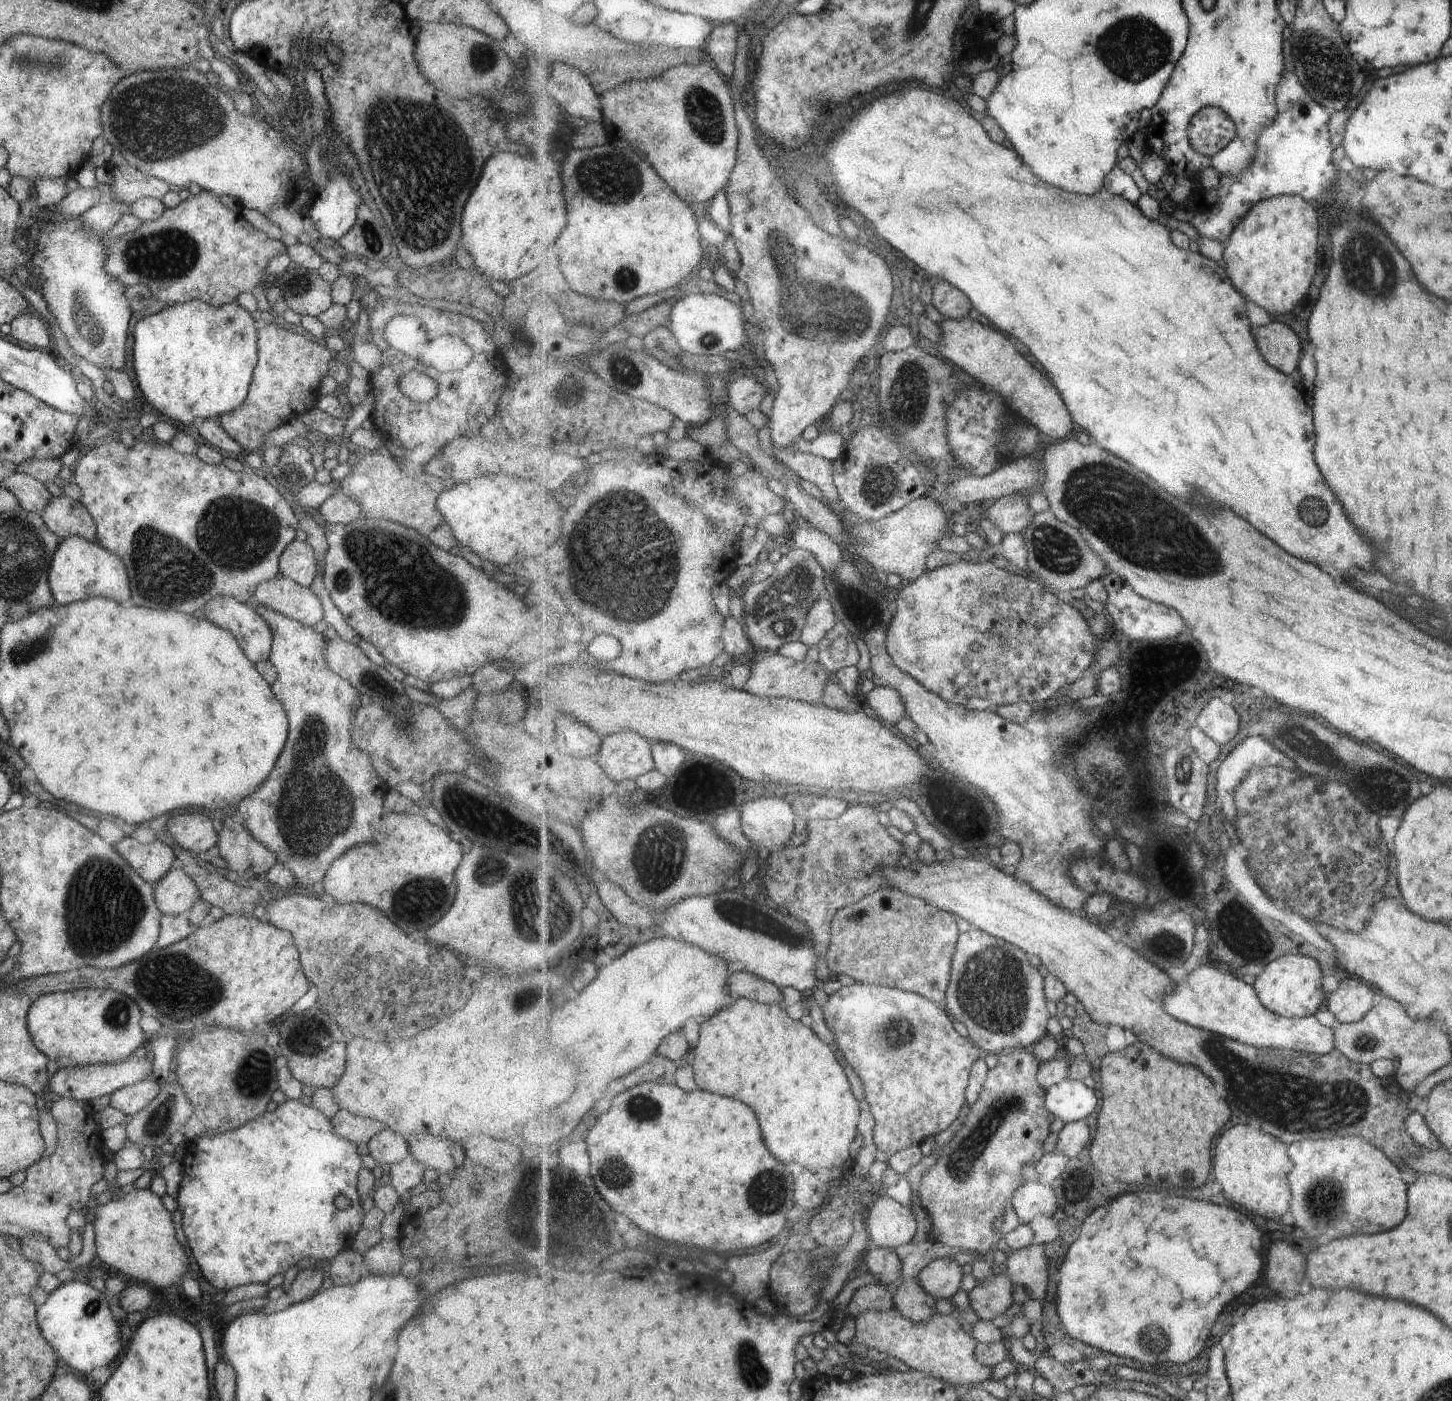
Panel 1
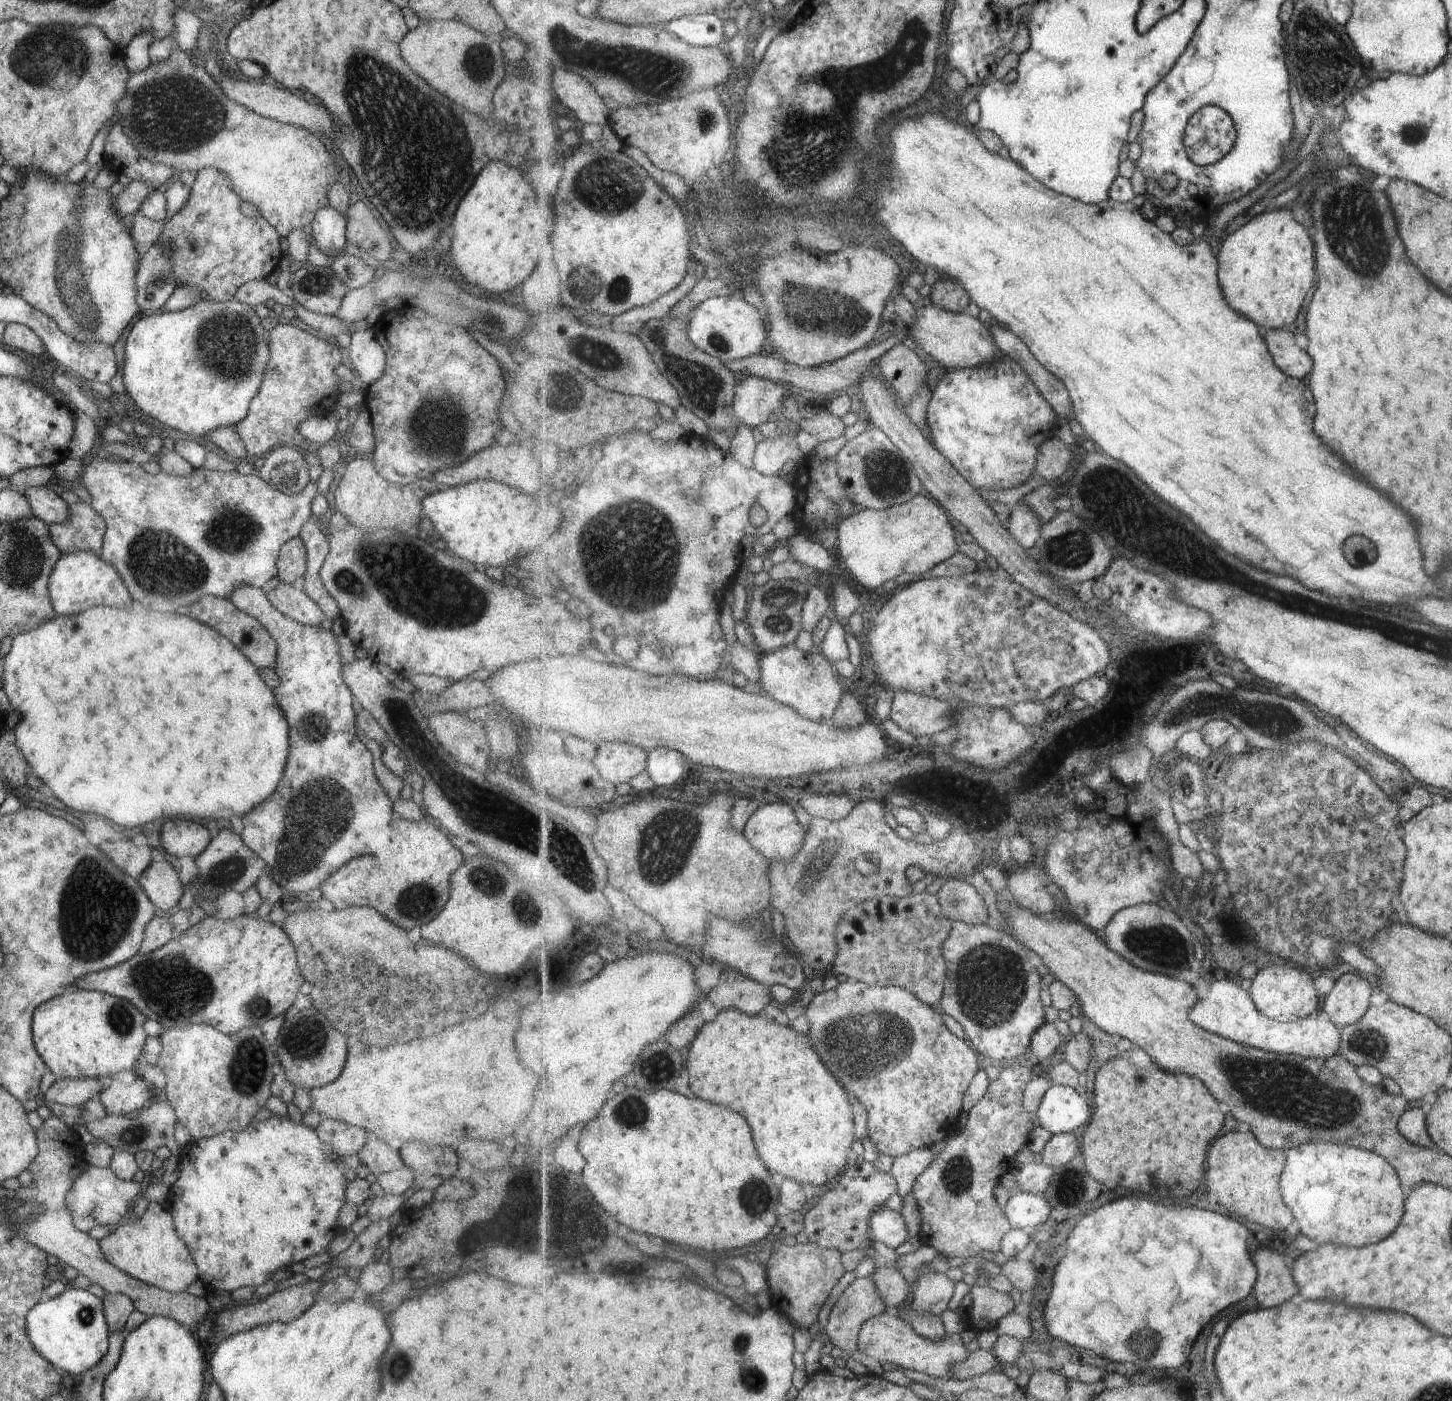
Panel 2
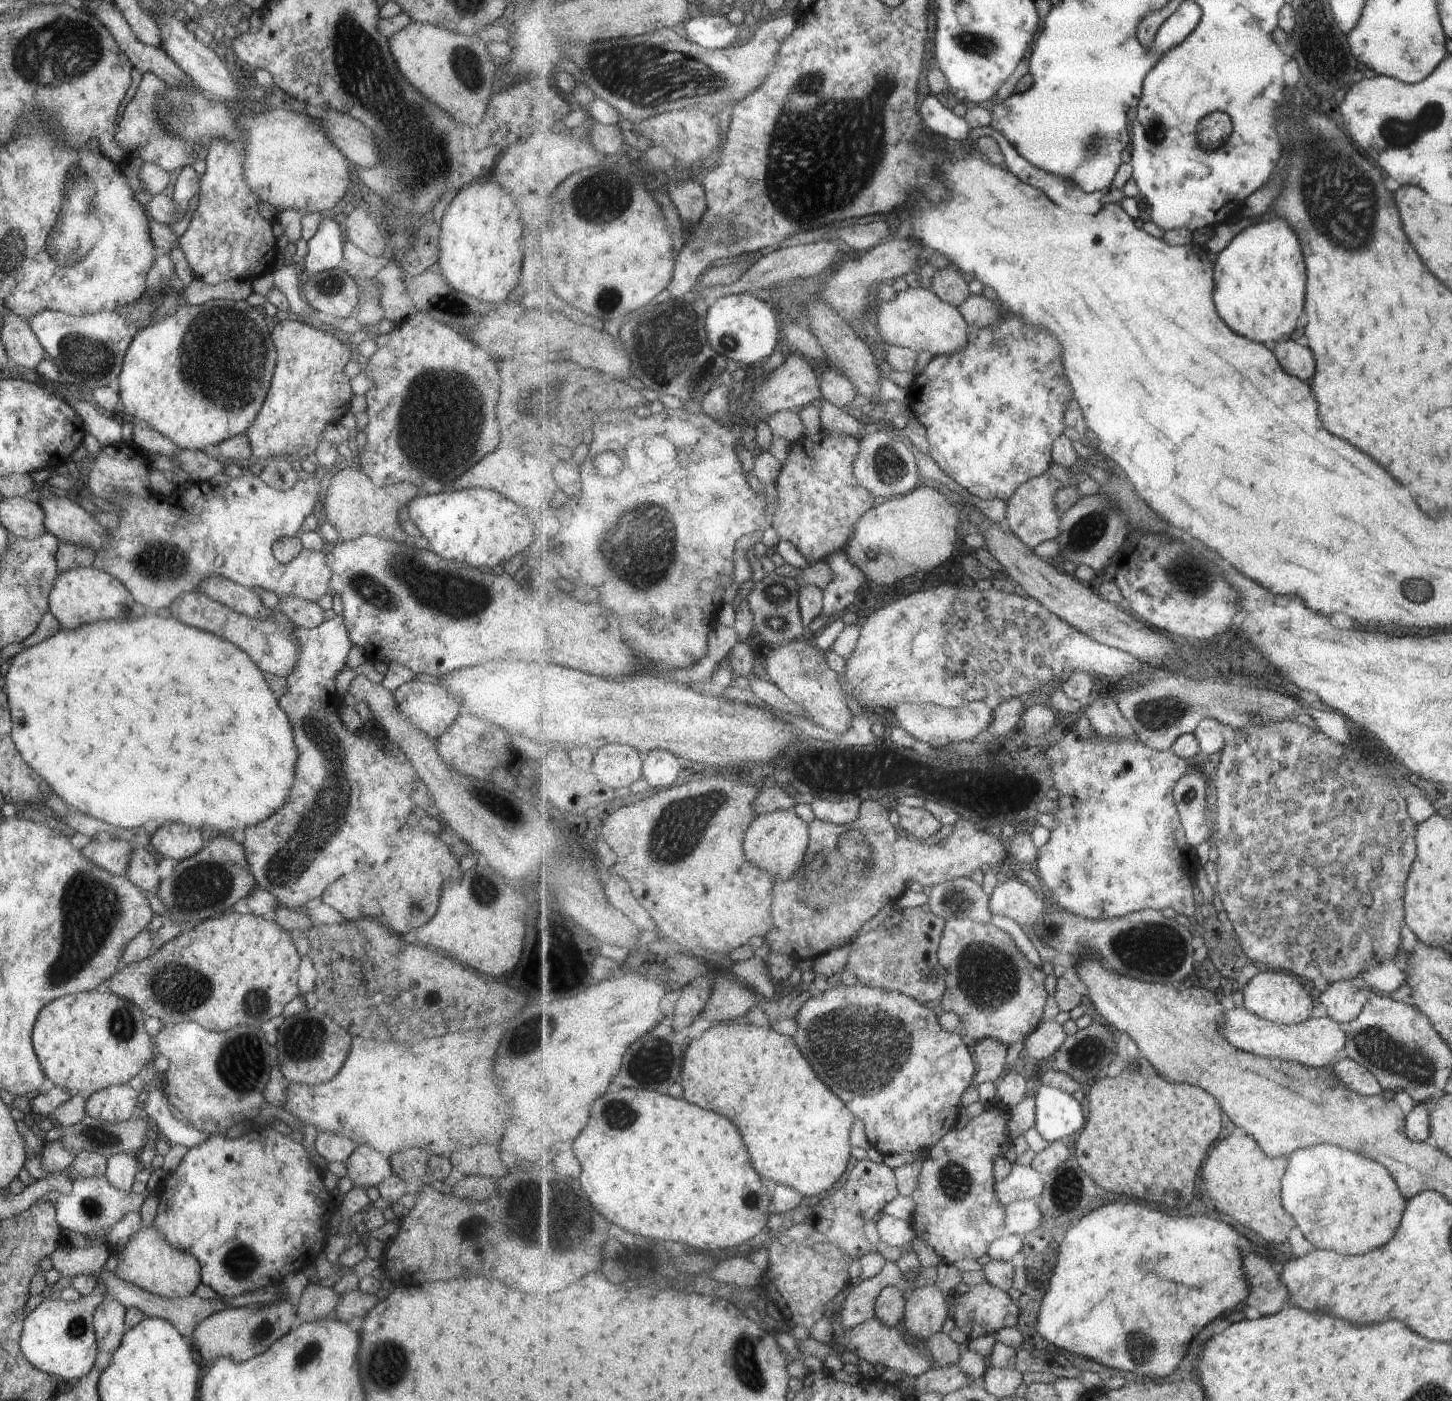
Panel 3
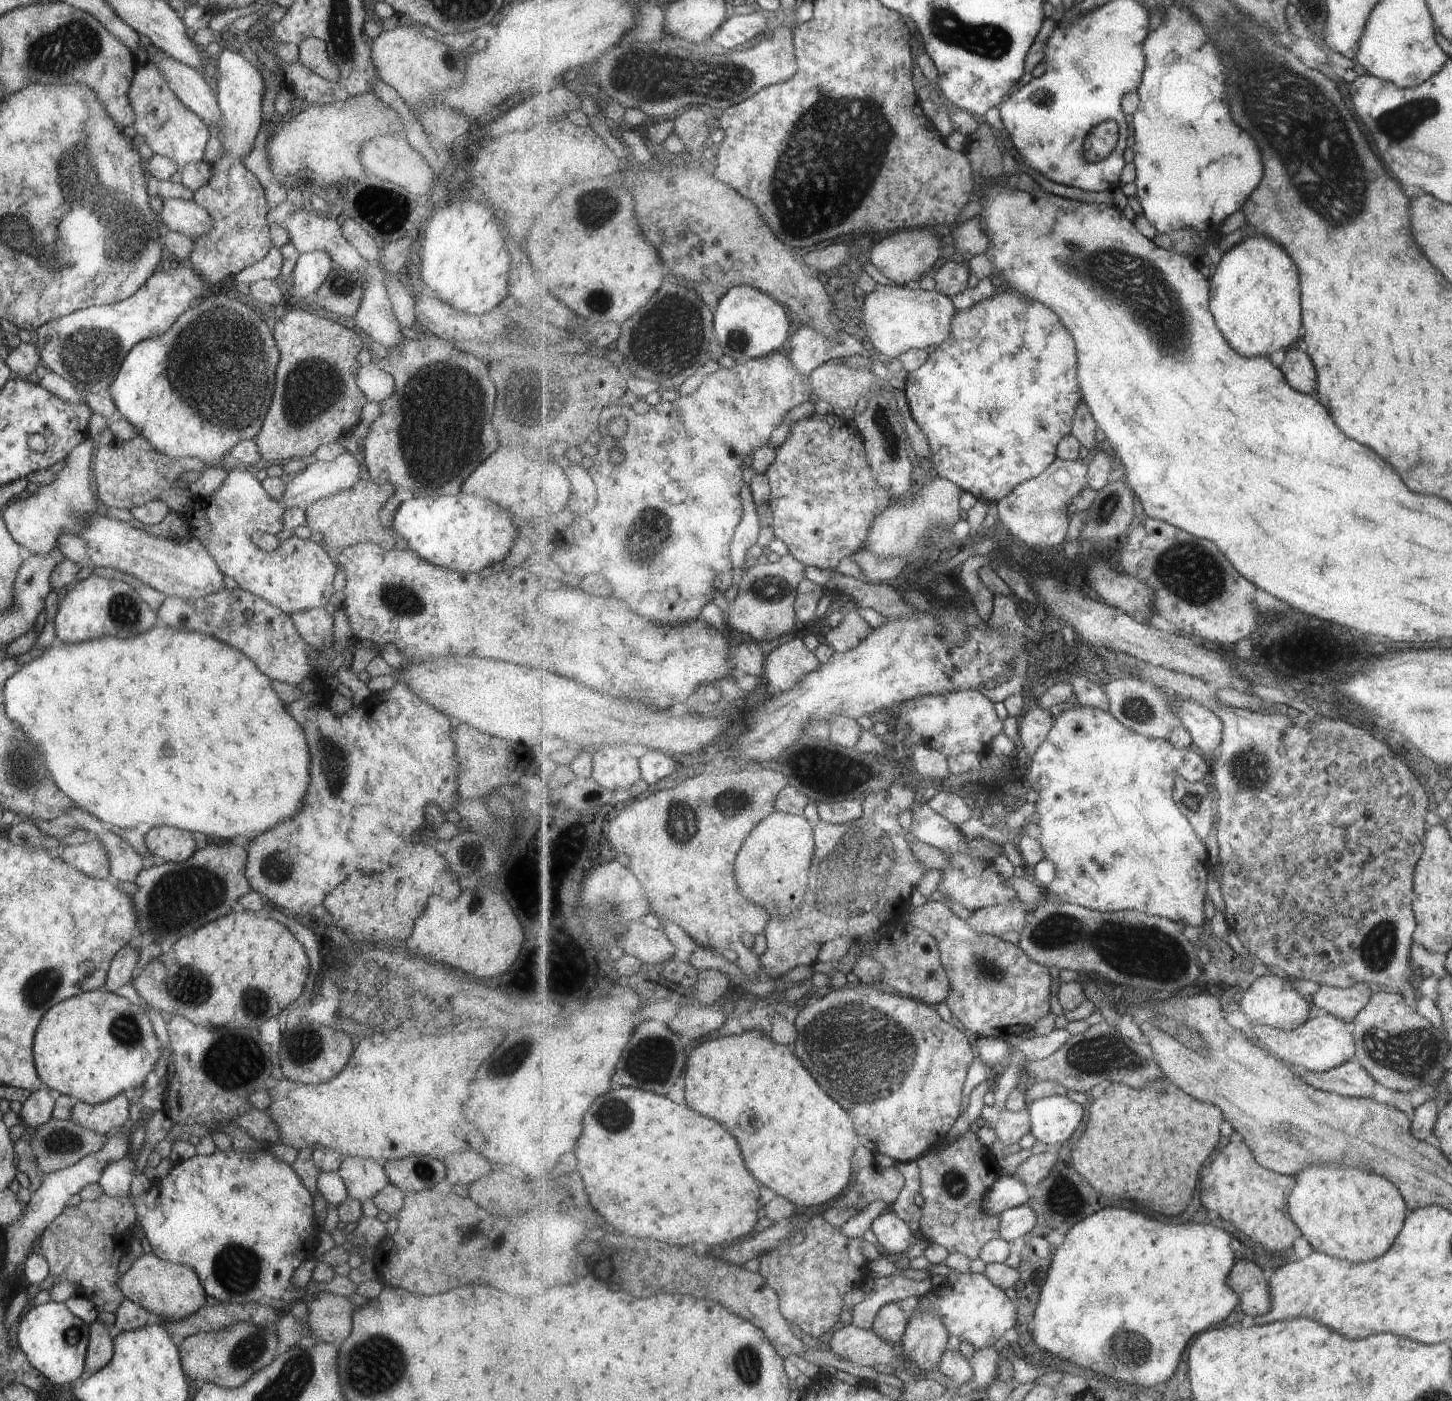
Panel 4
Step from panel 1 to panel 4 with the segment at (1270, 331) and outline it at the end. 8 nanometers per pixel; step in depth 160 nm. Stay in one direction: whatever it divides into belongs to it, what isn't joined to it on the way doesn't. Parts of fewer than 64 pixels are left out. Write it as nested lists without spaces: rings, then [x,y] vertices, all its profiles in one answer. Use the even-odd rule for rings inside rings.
[[[1289,350],[1279,367],[1295,390],[1301,390],[1305,394],[1317,392],[1317,370],[1303,350]]]

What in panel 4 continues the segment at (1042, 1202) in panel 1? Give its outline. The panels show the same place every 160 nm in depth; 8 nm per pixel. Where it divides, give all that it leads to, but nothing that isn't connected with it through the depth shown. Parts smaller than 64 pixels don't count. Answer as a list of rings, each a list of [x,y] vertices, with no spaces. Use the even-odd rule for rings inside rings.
[[[1030,1204],[1007,1209],[1000,1217],[1000,1238],[1013,1243],[1013,1240],[1027,1239],[1031,1230],[1038,1228],[1037,1213]]]

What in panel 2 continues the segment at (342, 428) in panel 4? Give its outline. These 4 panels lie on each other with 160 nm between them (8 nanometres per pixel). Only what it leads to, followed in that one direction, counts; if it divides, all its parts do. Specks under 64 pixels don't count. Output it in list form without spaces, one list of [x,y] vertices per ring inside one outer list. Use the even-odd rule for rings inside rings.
[[[278,323],[268,331],[269,358],[265,362],[258,392],[251,398],[247,415],[233,430],[243,442],[248,458],[261,457],[275,447],[291,446],[306,453],[314,447],[297,434],[297,426],[307,418],[326,414],[336,404],[341,380],[333,370],[341,363],[340,347],[311,336],[289,323]]]

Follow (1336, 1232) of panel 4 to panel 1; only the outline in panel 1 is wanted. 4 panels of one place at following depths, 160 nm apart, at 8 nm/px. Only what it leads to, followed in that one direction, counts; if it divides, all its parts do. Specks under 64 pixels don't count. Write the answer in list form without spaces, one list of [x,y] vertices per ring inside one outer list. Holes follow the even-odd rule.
[[[1333,1137],[1331,1140],[1303,1140],[1289,1146],[1289,1156],[1295,1162],[1295,1170],[1289,1174],[1293,1190],[1295,1224],[1303,1228],[1311,1238],[1329,1236],[1353,1236],[1353,1234],[1377,1234],[1397,1226],[1407,1212],[1408,1187],[1401,1181],[1401,1170],[1393,1164],[1384,1151],[1359,1137]]]

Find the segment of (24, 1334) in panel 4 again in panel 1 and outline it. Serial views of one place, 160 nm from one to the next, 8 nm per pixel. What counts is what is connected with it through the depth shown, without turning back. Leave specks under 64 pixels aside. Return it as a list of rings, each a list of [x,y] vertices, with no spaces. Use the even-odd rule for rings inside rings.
[[[72,1280],[49,1292],[45,1302],[36,1306],[39,1333],[54,1348],[58,1363],[64,1363],[79,1373],[89,1374],[95,1367],[108,1366],[113,1358],[122,1355],[125,1350],[121,1340],[121,1326],[142,1322],[142,1313],[137,1311],[127,1312],[129,1316],[123,1320],[115,1318],[104,1293],[95,1290],[87,1282]]]

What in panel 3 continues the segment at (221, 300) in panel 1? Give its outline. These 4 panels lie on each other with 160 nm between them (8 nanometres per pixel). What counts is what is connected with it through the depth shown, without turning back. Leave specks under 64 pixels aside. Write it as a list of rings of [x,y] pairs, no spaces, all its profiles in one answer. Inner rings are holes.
[[[213,138],[201,163],[199,191],[192,201],[190,226],[182,237],[185,261],[195,278],[209,285],[227,280],[245,280],[275,269],[277,229],[257,214],[257,196],[241,178],[241,144]]]

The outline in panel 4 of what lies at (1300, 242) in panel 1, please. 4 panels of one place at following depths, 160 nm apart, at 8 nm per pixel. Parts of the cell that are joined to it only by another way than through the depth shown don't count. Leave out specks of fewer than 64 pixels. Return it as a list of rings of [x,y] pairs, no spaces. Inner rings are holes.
[[[1259,235],[1245,240],[1239,246],[1233,246],[1223,254],[1217,267],[1210,271],[1210,276],[1213,316],[1217,318],[1217,326],[1225,334],[1225,340],[1233,348],[1237,348],[1239,354],[1247,358],[1269,357],[1295,344],[1303,328],[1301,324],[1301,312],[1303,312],[1301,310],[1301,282],[1299,282],[1297,266],[1276,241]]]

